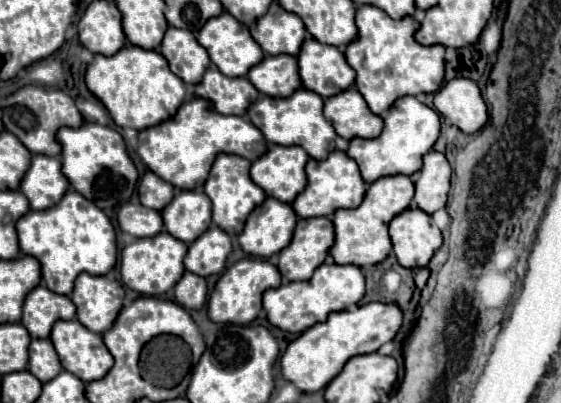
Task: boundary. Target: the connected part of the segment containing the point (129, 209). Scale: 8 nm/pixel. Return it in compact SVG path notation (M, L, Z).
M126 202L120 210L118 210L118 226L136 236L136 238L144 238L144 236L154 236L162 232L162 216L156 210L150 210L142 204L132 204Z

